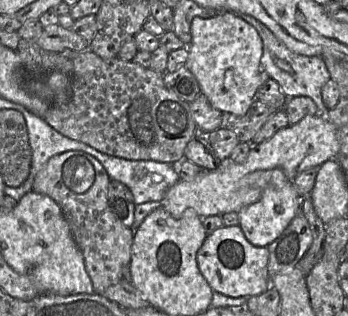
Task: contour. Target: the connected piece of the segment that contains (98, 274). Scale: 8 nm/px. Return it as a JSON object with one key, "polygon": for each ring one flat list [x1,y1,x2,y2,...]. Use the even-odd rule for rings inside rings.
{"polygon":[[68,151,51,157,46,165,36,174,32,191,47,195,62,210,73,238,81,250,86,271,92,281,94,293,103,295,108,287,123,279,123,270,130,264,133,232,125,227,113,214,108,204,108,186,110,178,103,165,93,156,83,151]]}

